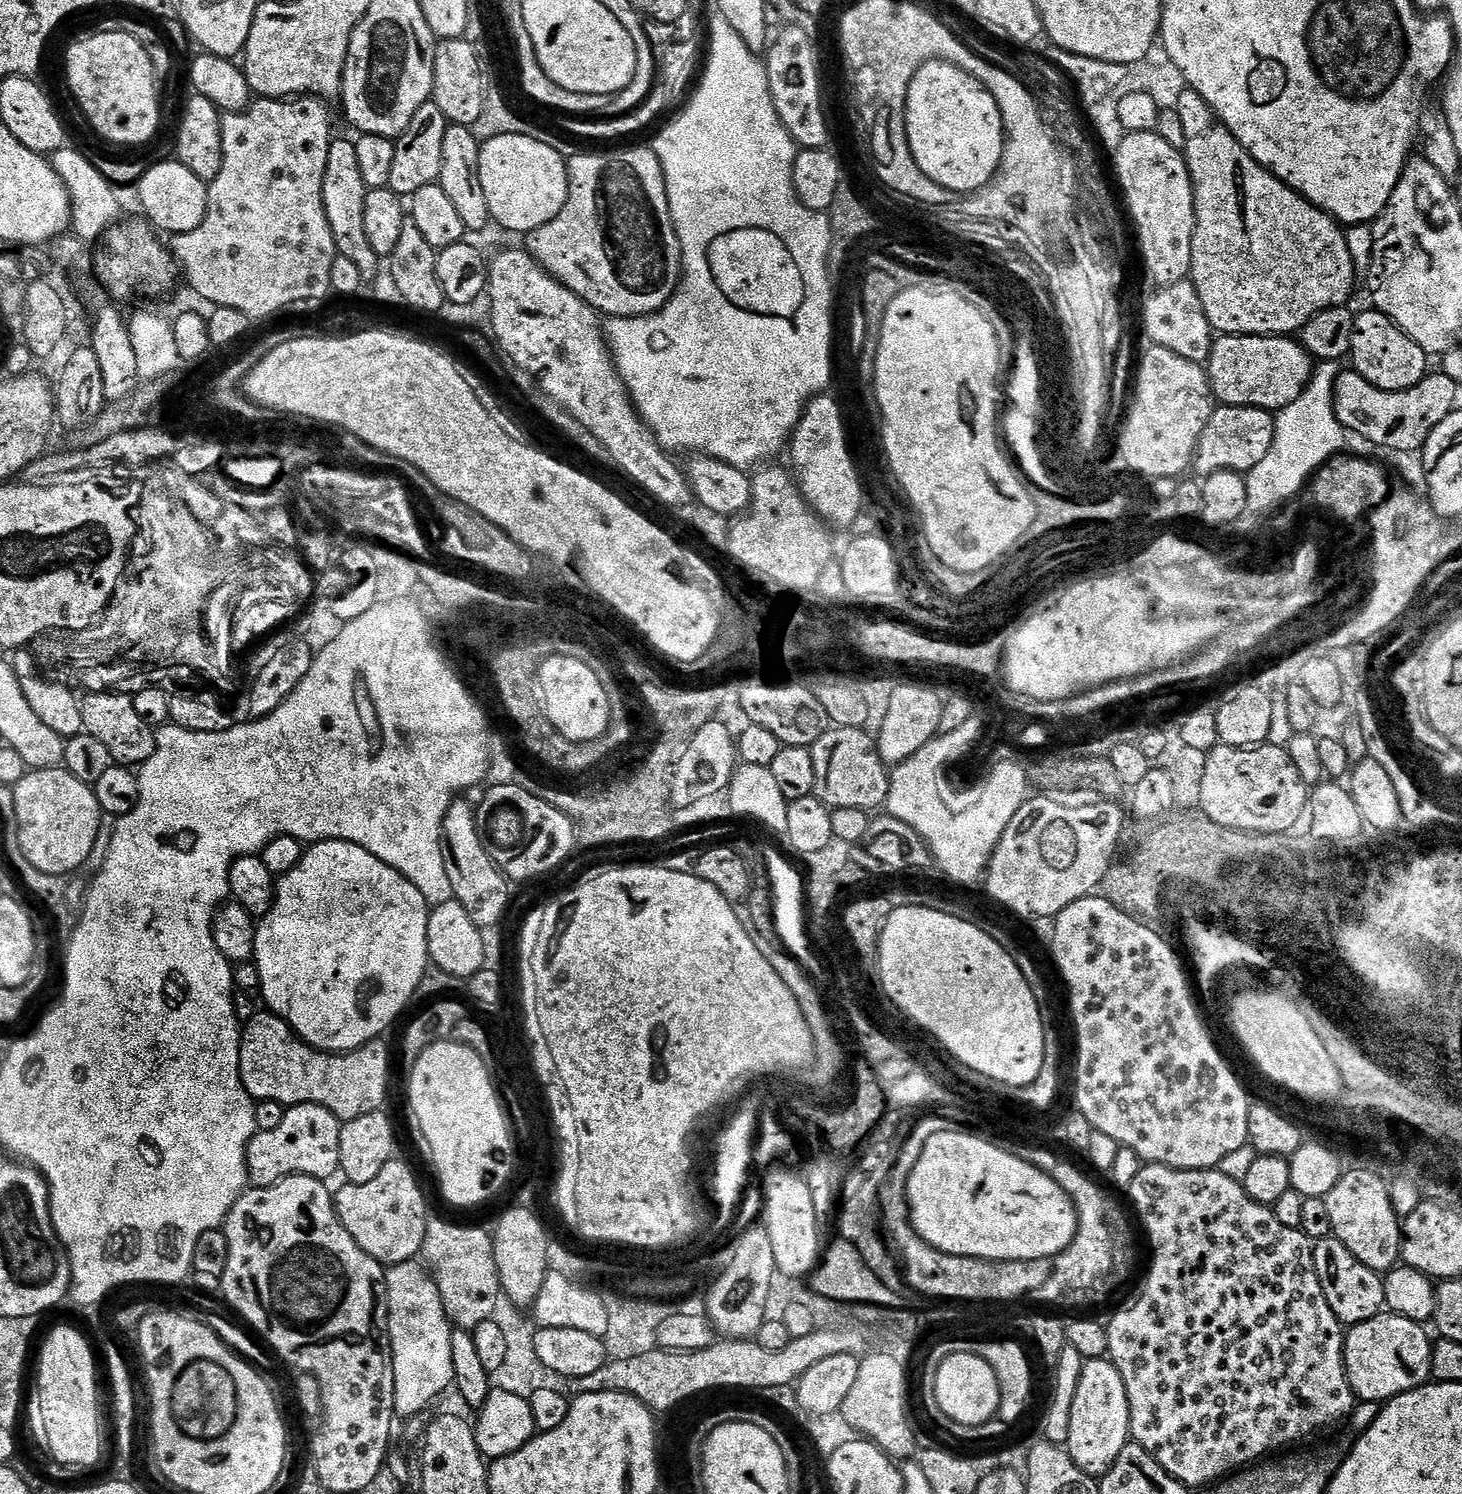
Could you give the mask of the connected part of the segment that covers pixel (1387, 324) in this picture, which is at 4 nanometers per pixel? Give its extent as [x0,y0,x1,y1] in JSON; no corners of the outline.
[1350,310,1430,392]

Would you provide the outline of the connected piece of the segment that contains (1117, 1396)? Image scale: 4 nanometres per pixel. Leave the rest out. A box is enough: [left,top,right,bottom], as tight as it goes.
[1068,1358,1130,1478]

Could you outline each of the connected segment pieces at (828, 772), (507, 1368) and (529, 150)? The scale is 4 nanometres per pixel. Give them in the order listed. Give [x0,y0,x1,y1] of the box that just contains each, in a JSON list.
[[812,726,890,814],[490,1290,581,1398],[480,134,568,234]]

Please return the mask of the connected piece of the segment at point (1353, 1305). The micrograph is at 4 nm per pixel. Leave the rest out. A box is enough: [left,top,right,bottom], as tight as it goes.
[1312,1238,1385,1324]

